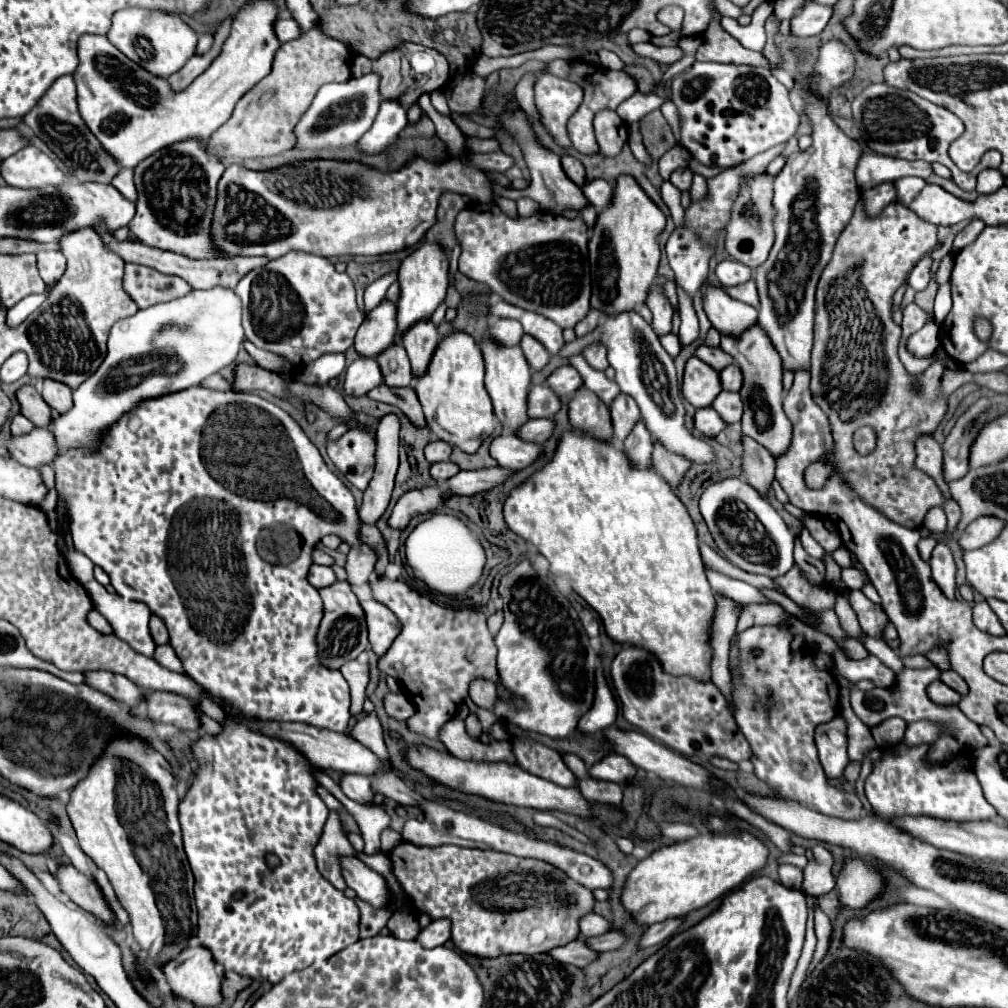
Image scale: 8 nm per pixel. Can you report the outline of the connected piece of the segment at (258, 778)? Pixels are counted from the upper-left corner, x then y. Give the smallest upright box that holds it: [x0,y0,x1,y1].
[180,719,360,983]

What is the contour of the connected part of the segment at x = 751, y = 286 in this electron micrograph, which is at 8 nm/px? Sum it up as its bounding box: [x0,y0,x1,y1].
[726,279,758,309]

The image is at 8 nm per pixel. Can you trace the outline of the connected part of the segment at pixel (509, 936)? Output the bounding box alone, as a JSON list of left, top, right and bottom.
[390,841,594,959]

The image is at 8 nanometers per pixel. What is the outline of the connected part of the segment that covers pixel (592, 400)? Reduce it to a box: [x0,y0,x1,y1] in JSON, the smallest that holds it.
[570,389,612,441]

